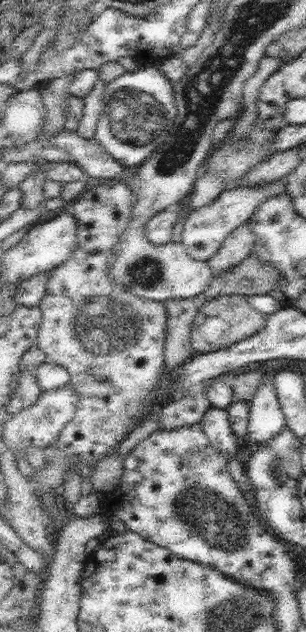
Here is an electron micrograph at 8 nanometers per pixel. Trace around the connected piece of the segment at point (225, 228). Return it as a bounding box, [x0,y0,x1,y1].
[182,178,288,261]

